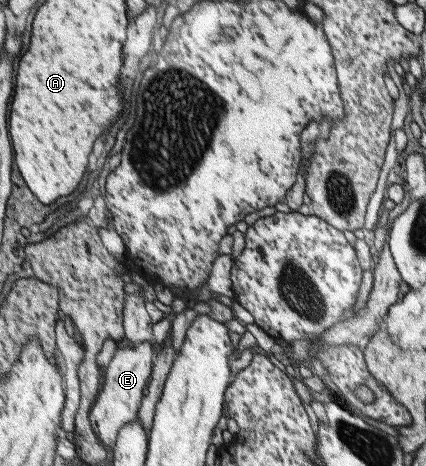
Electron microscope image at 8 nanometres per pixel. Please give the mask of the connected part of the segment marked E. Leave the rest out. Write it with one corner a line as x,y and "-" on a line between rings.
121,342
115,360
105,366
105,380
101,395
93,407
93,425
101,440
114,449
127,423
139,419
142,404
149,389
156,365
156,349
153,342

